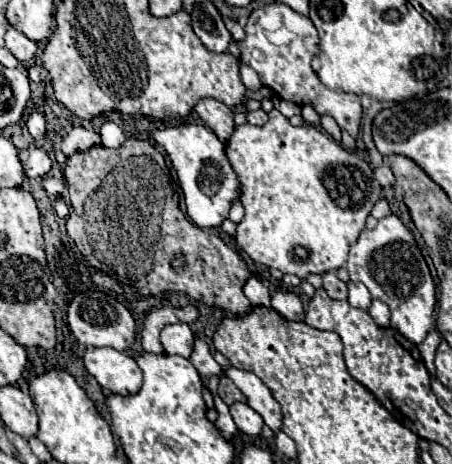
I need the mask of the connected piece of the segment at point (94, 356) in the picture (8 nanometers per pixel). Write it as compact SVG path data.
M87 348L83 354L83 362L87 372L101 384L103 390L113 392L113 394L135 394L141 388L143 374L135 360L127 352L117 352L115 348Z

